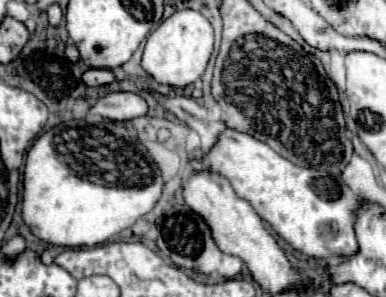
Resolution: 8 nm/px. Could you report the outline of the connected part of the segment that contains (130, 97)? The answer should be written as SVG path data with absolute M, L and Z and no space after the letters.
M108 93L90 107L90 115L100 115L110 121L130 121L134 117L146 115L148 105L136 93Z

